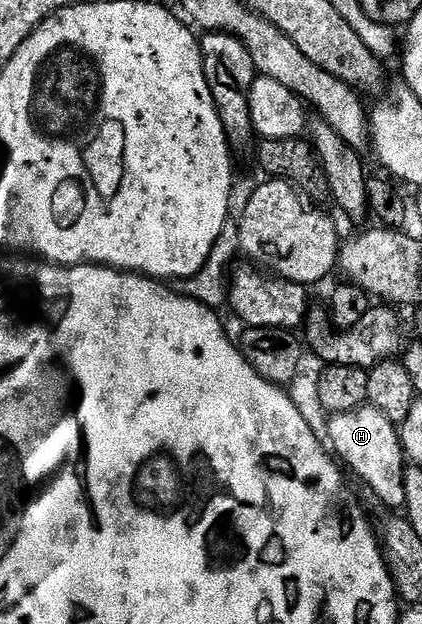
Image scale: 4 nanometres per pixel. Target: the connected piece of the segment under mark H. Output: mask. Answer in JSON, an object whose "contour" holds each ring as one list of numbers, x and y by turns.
{"contour":[[371,406,355,408,353,412,337,412,329,420,332,421,328,424,327,443,331,451,346,465,347,471,353,477,356,475,388,510,403,509,406,502,406,457,400,445,397,425,392,424,390,418,382,414,382,410]]}

